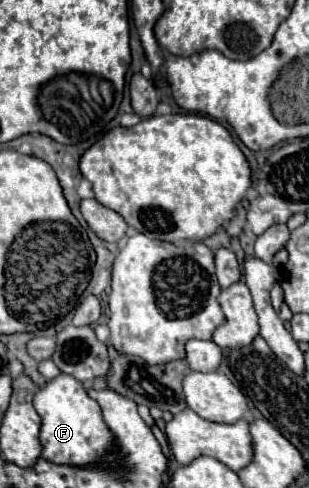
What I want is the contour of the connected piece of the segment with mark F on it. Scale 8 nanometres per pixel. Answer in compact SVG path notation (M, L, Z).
M59 374L33 394L33 406L41 416L41 456L55 464L91 466L103 454L113 450L113 434L103 422L99 404L89 398L85 386L69 374Z

